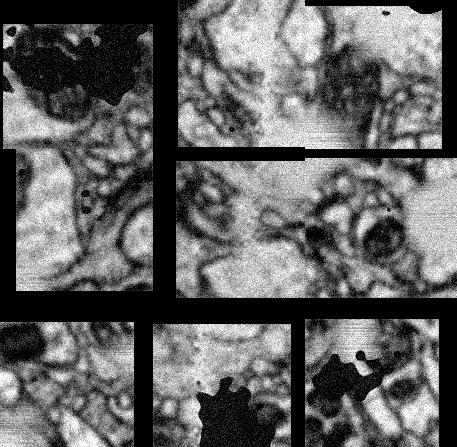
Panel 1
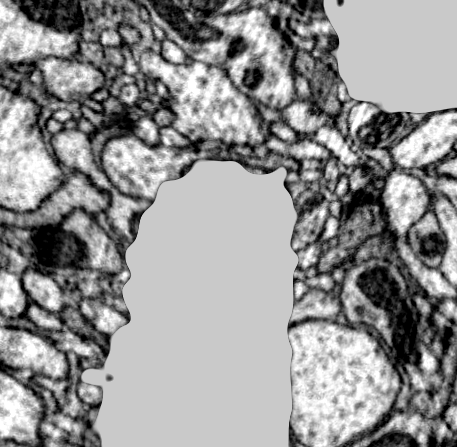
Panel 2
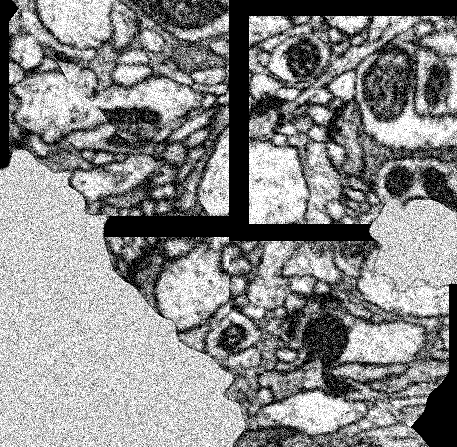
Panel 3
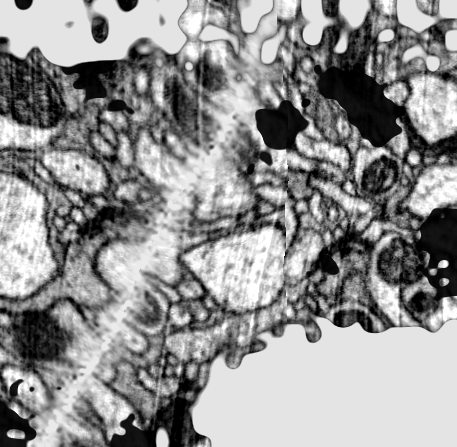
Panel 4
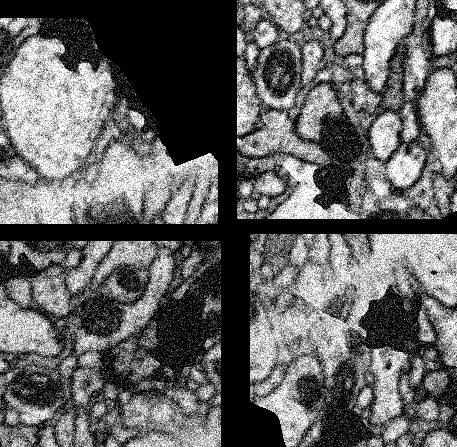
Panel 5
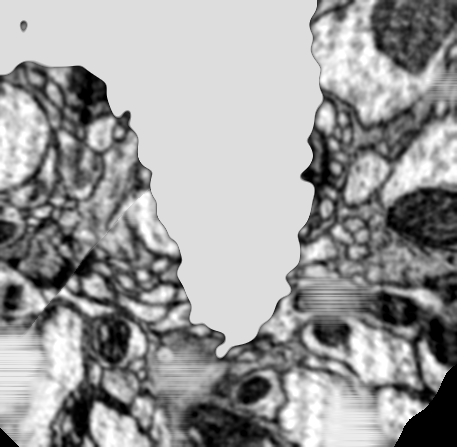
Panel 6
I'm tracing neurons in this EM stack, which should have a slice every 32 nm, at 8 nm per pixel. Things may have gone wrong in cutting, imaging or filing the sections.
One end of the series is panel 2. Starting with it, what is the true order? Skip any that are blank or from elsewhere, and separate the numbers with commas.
2, 6, 5, 4, 1, 3

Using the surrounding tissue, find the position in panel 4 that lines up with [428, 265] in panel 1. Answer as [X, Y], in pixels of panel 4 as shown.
[421, 198]

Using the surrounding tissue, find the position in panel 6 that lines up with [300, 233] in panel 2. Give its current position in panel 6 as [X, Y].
[90, 235]

